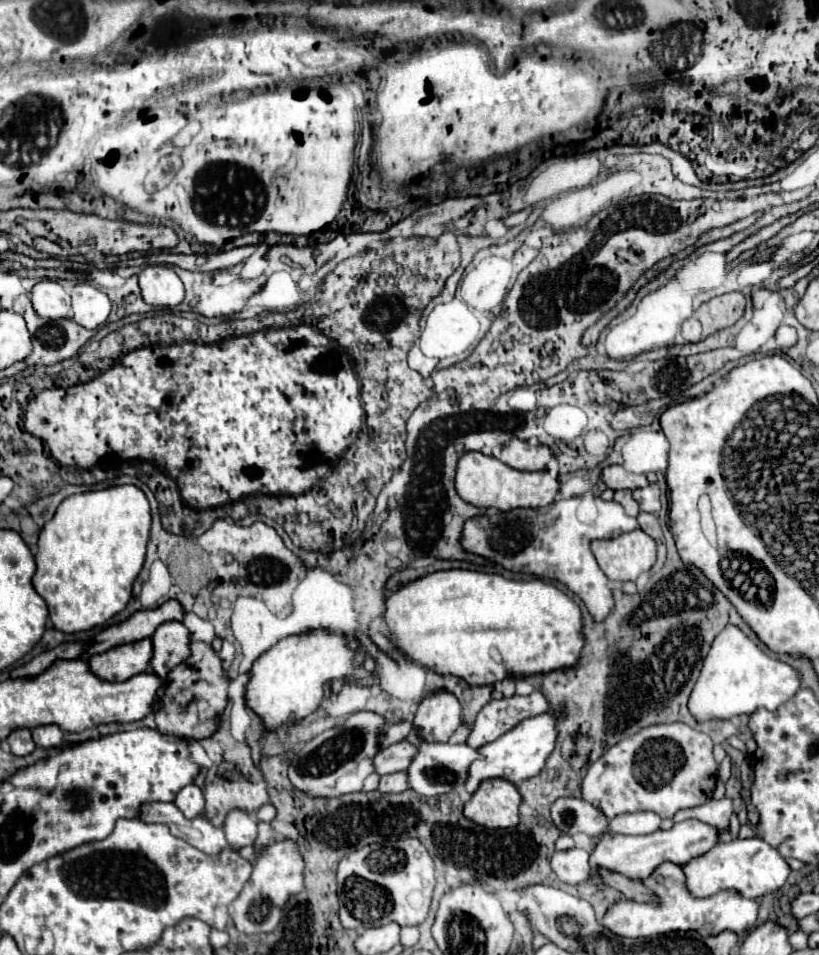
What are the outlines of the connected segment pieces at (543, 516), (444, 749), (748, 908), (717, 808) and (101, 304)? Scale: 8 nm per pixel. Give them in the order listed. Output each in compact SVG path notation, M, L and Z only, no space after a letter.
M560 498L546 510L514 508L494 516L474 516L464 524L460 546L464 552L492 560L504 570L558 580L586 604L594 622L602 622L614 610L612 582L600 570L590 544L592 540L618 538L620 534L638 528L638 522L628 518L624 508L614 500L606 502L602 498L594 498L596 512L588 518L580 516L580 506L582 498Z
M422 742L420 754L416 756L416 762L412 762L412 766L408 768L410 788L422 796L440 796L440 794L448 794L452 790L458 790L458 786L462 786L466 782L468 768L476 758L480 758L480 754L466 744L450 744L450 742L428 744L428 742Z
M662 862L648 878L642 880L642 884L648 886L658 900L654 902L636 902L626 898L616 900L602 918L602 924L614 934L626 938L650 938L656 934L678 932L678 930L682 932L696 930L698 934L704 936L716 936L724 930L740 934L756 924L758 910L762 904L758 898L752 900L740 896L738 890L720 890L706 898L694 898L686 888L686 876L682 866L674 862Z
M724 796L722 800L710 798L710 800L707 800L703 805L696 806L696 808L680 810L676 820L696 818L696 820L708 822L708 824L712 824L720 830L720 842L728 842L730 840L730 832L728 832L730 814L732 814L732 800Z
M76 284L72 288L72 310L74 310L74 320L80 326L94 330L106 324L108 314L112 310L112 302L98 288L90 284Z

